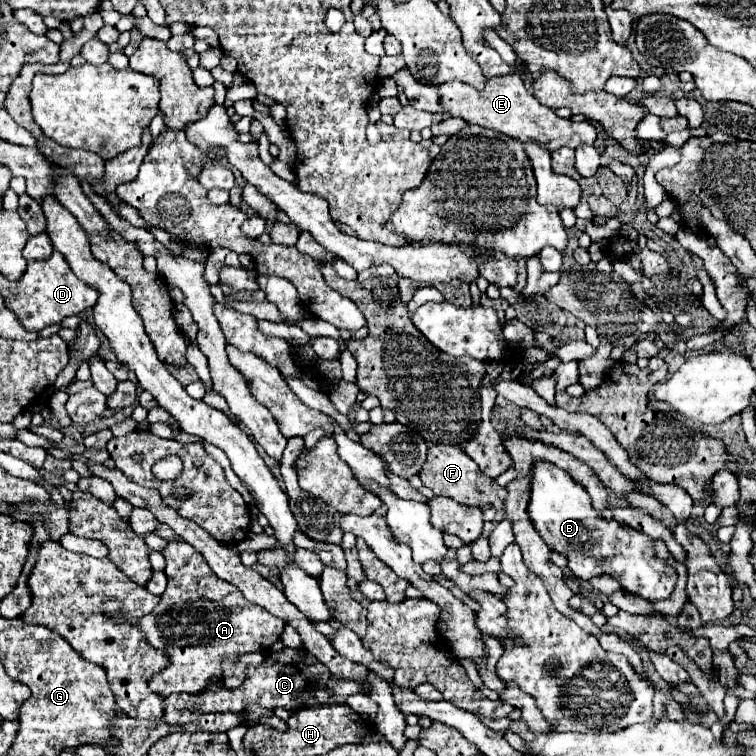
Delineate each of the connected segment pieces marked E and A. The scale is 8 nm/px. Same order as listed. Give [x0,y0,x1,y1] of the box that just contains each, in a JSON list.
[[436,75,598,151],[104,541,286,695]]

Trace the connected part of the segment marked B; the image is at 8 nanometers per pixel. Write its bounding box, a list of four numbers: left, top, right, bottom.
[528,461,676,601]

